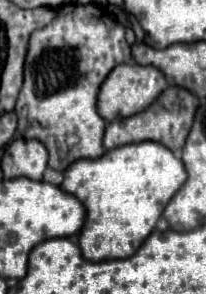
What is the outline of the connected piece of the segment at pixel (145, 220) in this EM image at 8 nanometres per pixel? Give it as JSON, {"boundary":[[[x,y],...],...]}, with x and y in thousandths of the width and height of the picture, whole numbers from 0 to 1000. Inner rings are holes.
{"boundary":[[[675,483],[519,510],[471,544],[374,544],[316,578],[296,646],[393,673],[413,701],[413,769],[383,837],[413,884],[490,891],[626,878],[743,789],[820,673],[888,633],[898,571],[820,503],[772,483]]]}

